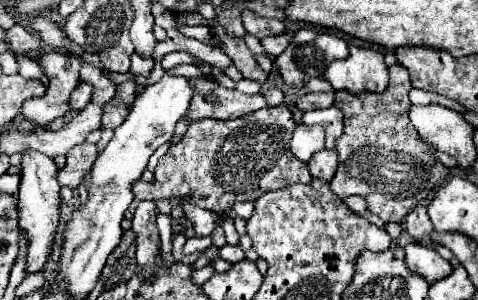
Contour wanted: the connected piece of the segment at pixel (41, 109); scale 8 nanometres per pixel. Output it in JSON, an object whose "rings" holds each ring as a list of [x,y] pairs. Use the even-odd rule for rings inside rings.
{"rings":[[[42,51],[36,61],[44,67],[46,77],[50,77],[50,87],[44,97],[28,99],[22,105],[22,115],[36,125],[48,125],[70,111],[70,95],[80,85],[82,59],[68,53]]]}

